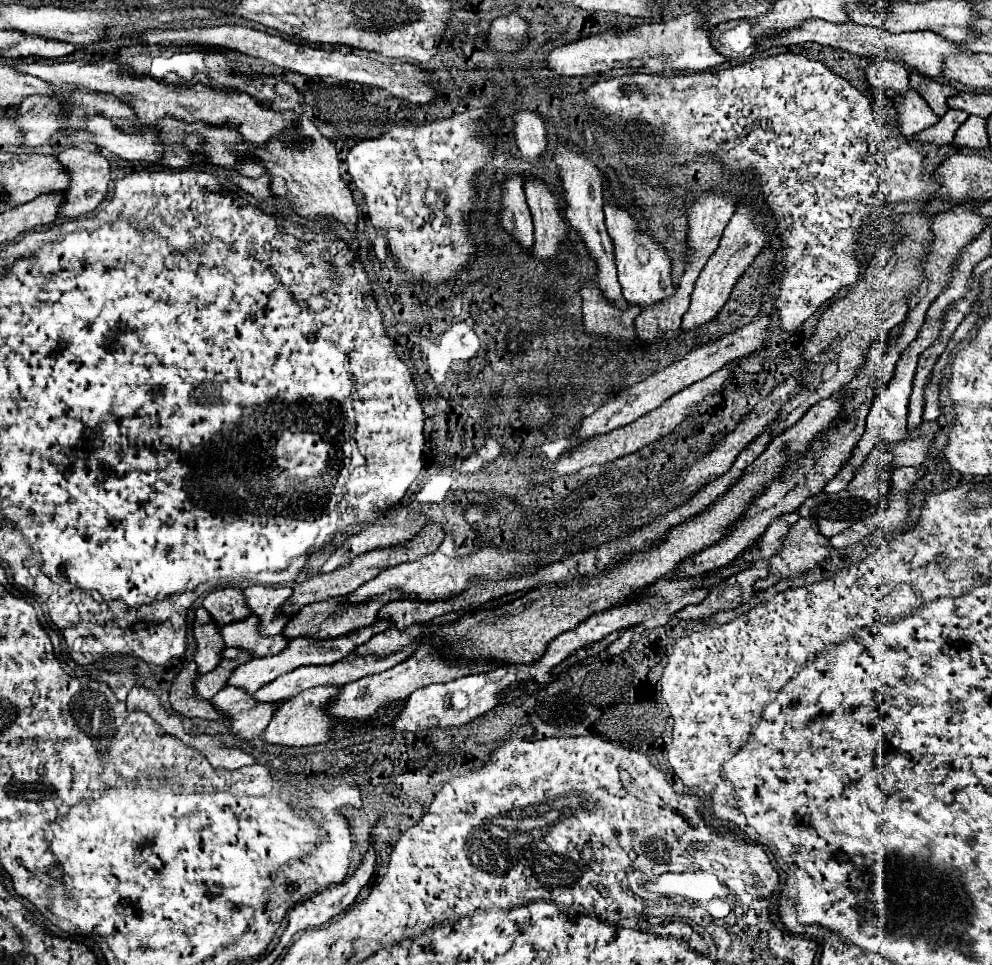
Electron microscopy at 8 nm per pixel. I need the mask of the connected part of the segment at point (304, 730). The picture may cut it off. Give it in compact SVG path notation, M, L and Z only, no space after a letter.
M320 686L320 688L310 688L308 692L300 692L300 696L294 696L292 700L284 700L276 708L272 722L264 730L264 742L276 746L290 746L290 748L328 742L332 738L332 726L336 722L324 714L324 706L332 696L336 696L338 690L340 690L338 686Z

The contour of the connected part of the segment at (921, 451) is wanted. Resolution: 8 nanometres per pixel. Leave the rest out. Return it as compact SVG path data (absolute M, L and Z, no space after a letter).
M922 422L916 432L910 432L910 438L906 442L896 444L896 448L888 448L887 452L892 454L894 466L913 467L924 464L928 448L932 446L938 430L938 422Z

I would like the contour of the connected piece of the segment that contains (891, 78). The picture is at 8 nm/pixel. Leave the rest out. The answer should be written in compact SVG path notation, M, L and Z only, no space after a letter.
M880 58L874 60L866 68L866 76L870 80L872 87L880 88L881 91L894 88L896 92L906 92L908 90L908 70L890 58Z

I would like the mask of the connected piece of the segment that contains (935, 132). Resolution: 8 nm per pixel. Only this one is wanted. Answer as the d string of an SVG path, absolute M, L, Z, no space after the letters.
M948 110L934 126L926 128L924 132L916 134L914 138L920 142L932 142L932 144L950 144L956 136L956 130L960 124L968 118L968 112L964 110Z

